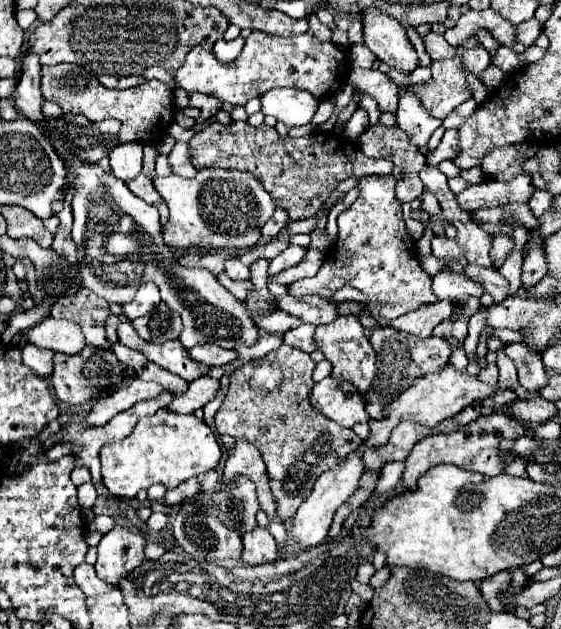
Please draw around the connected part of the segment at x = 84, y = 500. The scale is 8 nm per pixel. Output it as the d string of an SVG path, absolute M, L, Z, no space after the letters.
M84 484L84 486L79 486L77 488L78 504L83 509L92 508L97 496L96 488L94 488L92 484Z

